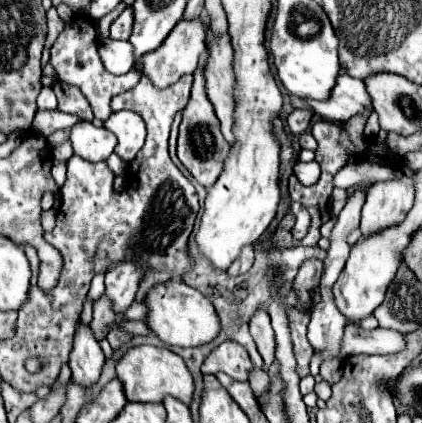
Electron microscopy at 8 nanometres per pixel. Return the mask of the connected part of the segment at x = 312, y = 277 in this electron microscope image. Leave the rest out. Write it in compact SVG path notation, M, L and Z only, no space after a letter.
M308 259L302 263L296 279L294 279L294 291L298 293L298 307L310 307L312 299L310 299L310 291L318 287L320 283L320 275L322 275L322 261L318 259Z

